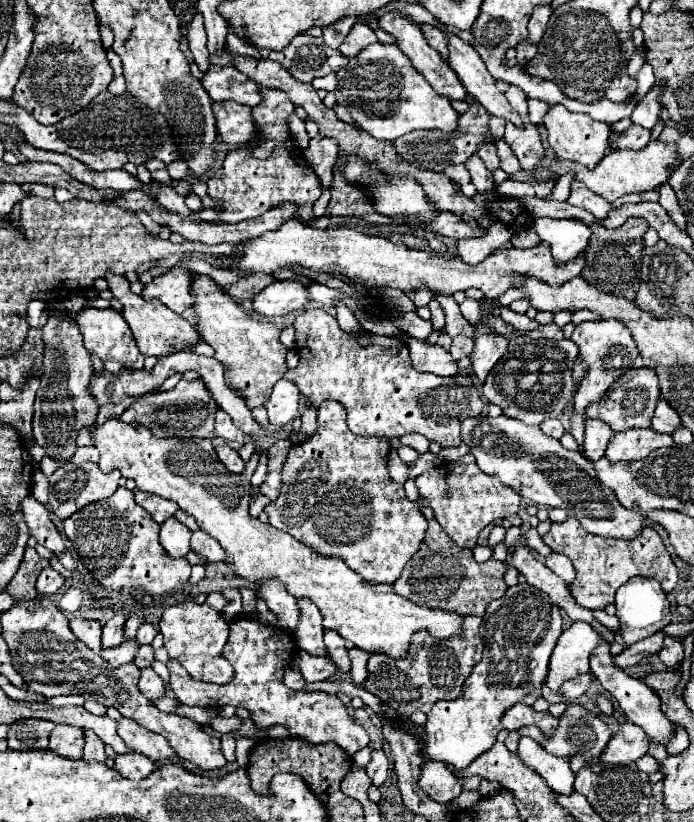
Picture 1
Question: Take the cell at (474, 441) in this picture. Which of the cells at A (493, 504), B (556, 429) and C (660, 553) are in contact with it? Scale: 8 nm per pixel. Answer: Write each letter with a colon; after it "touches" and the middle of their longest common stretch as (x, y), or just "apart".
A: touches (495, 477)
B: touches (547, 434)
C: touches (606, 536)

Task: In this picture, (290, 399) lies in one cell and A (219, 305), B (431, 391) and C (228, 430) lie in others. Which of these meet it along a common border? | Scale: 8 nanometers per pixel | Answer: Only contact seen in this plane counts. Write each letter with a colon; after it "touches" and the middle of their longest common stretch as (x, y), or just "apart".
A: touches (271, 391)
B: touches (294, 385)
C: apart

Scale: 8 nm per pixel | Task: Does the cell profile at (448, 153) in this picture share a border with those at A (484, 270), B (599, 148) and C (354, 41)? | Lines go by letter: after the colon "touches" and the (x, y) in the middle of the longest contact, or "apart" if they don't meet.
A: apart
B: apart
C: apart

